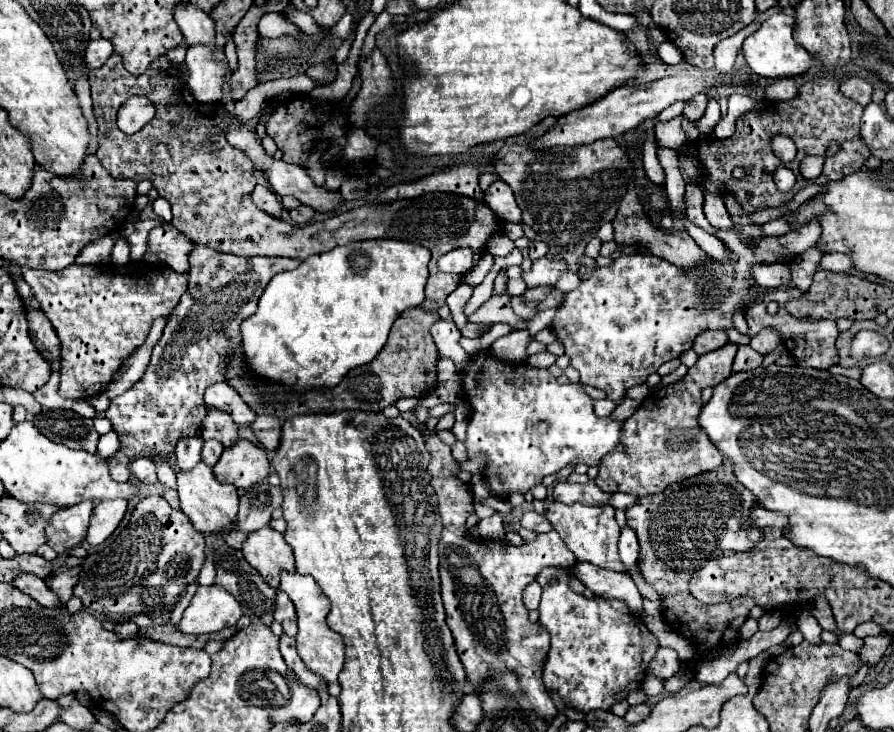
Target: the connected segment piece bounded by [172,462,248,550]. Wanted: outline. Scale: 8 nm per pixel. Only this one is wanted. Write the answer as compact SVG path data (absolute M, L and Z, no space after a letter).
M198 462L196 468L192 468L188 474L180 472L180 468L176 464L172 468L178 474L178 494L180 494L182 512L192 520L194 528L198 532L202 532L204 536L208 536L208 534L222 536L230 548L242 550L242 544L248 538L248 532L232 530L232 524L238 520L238 502L240 502L236 486L216 482L212 468L204 466L204 462Z

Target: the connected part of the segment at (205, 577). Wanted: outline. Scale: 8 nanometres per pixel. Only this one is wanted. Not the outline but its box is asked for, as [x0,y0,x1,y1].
[197,549,216,586]

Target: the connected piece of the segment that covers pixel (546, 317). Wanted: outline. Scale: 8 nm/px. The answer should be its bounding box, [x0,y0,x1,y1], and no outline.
[528,308,554,336]

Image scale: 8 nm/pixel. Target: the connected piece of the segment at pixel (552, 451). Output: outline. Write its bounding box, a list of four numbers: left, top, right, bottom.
[462,350,622,496]

